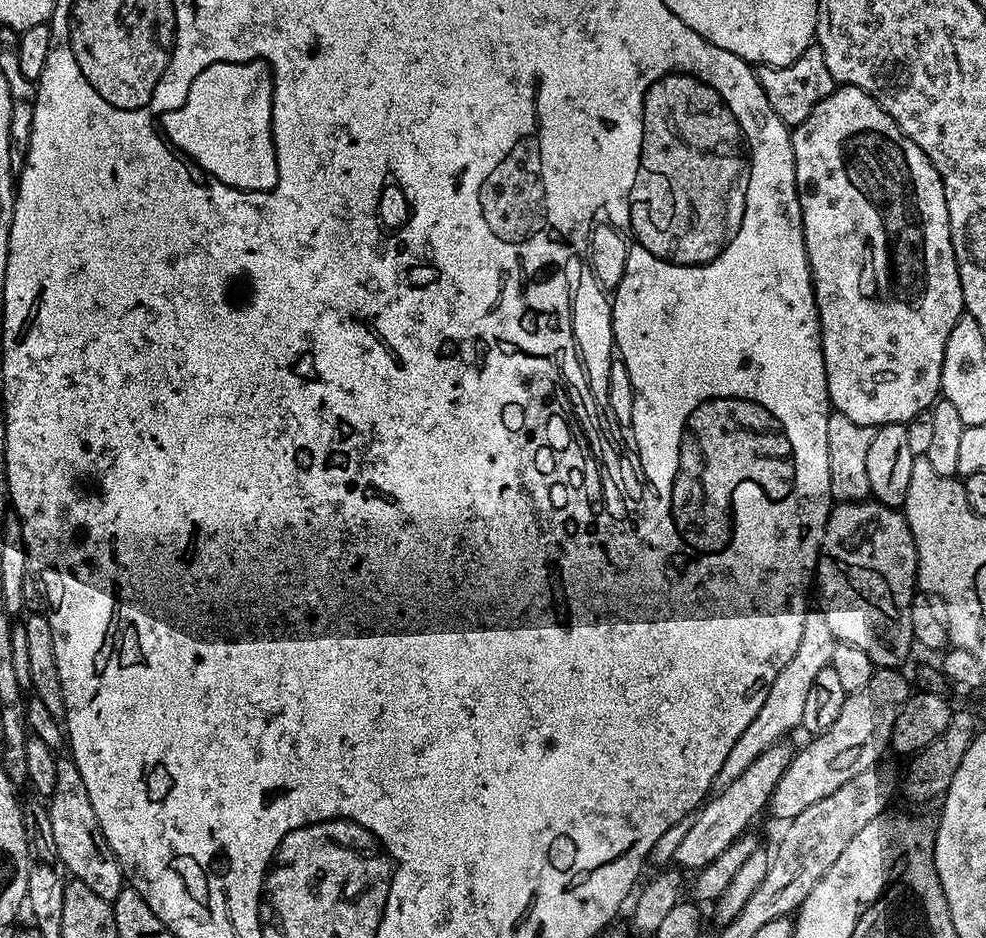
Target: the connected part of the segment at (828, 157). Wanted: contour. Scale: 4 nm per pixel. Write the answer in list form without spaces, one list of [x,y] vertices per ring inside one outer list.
[[[841,84],[829,96],[822,98],[822,102],[818,102],[818,106],[810,110],[810,118],[791,129],[790,135],[806,254],[812,271],[812,288],[816,292],[816,309],[820,315],[820,341],[831,407],[846,414],[850,422],[858,422],[862,426],[877,429],[882,424],[907,425],[908,421],[918,414],[929,411],[941,395],[942,358],[946,354],[946,338],[950,338],[950,330],[954,330],[958,318],[966,312],[942,178],[935,164],[932,164],[922,149],[896,125],[894,118],[890,118],[890,114],[882,110],[879,102],[866,90],[853,84]]]

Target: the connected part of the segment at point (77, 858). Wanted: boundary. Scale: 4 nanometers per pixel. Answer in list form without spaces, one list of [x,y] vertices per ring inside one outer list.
[[[71,758],[57,759],[54,770],[54,790],[47,797],[46,807],[50,818],[50,830],[54,834],[54,843],[58,845],[58,858],[62,858],[64,871],[69,877],[82,882],[89,890],[94,890],[98,898],[111,902],[118,898],[120,891],[126,887],[124,871],[110,846],[106,842],[106,834],[102,834],[102,826],[98,826],[98,814],[94,814],[94,806],[90,802],[90,793],[86,791],[86,782],[82,782],[82,774]]]

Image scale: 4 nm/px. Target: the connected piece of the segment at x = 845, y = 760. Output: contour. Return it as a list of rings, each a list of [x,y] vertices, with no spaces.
[[[877,667],[876,673],[870,682],[866,682],[866,686],[862,686],[862,690],[848,693],[834,726],[825,732],[815,733],[809,739],[812,741],[793,755],[790,766],[786,766],[786,774],[778,778],[774,794],[770,794],[767,815],[781,822],[798,818],[802,810],[834,794],[834,790],[854,778],[854,774],[862,774],[862,770],[877,767],[881,763],[880,755],[889,751],[892,742],[894,718],[898,718],[900,708],[910,695],[908,680],[902,673],[895,668]]]

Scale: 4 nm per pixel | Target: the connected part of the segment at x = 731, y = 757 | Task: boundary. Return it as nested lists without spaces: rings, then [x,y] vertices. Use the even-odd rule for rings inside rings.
[[[809,610],[806,622],[802,622],[802,639],[798,642],[798,650],[794,650],[794,658],[790,658],[790,662],[782,666],[778,678],[774,678],[766,694],[766,702],[762,702],[762,710],[758,710],[754,722],[750,722],[750,726],[742,730],[742,738],[738,738],[738,742],[734,742],[734,747],[730,749],[730,754],[726,754],[726,762],[722,762],[722,770],[718,770],[716,775],[717,789],[730,786],[730,782],[734,782],[734,778],[738,778],[738,774],[742,774],[742,770],[746,770],[746,766],[750,766],[750,762],[754,762],[754,758],[762,754],[762,750],[781,743],[787,737],[784,736],[787,732],[800,728],[806,693],[810,691],[810,685],[814,682],[818,670],[831,665],[837,642],[826,623],[823,611]]]

